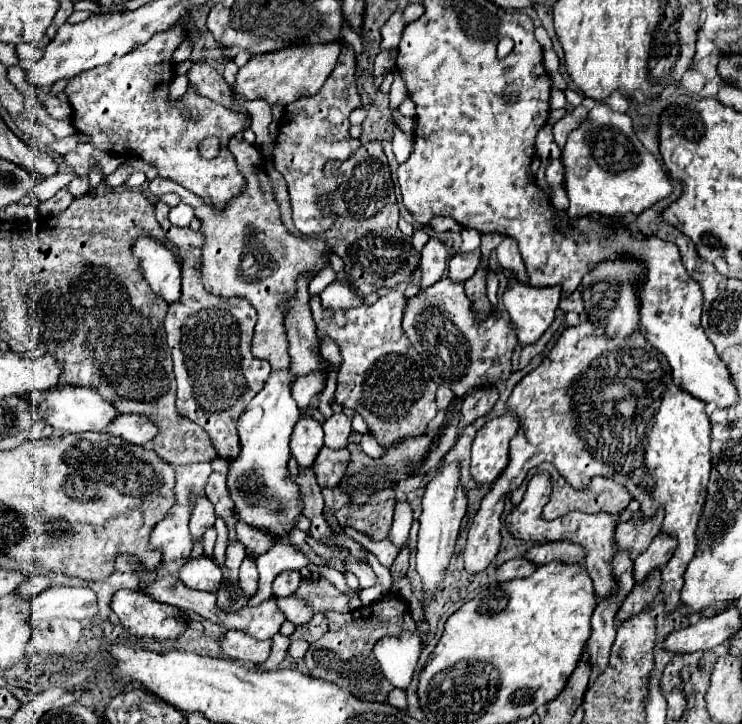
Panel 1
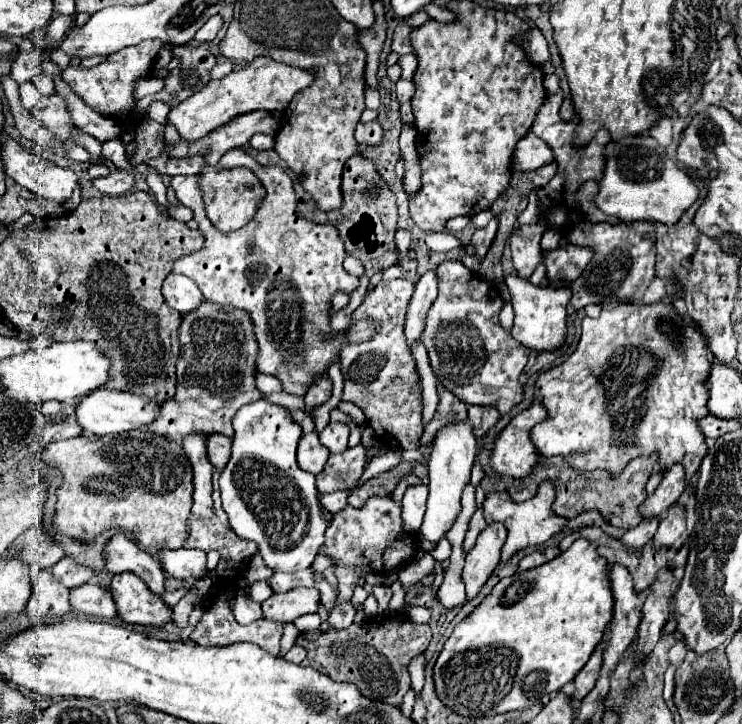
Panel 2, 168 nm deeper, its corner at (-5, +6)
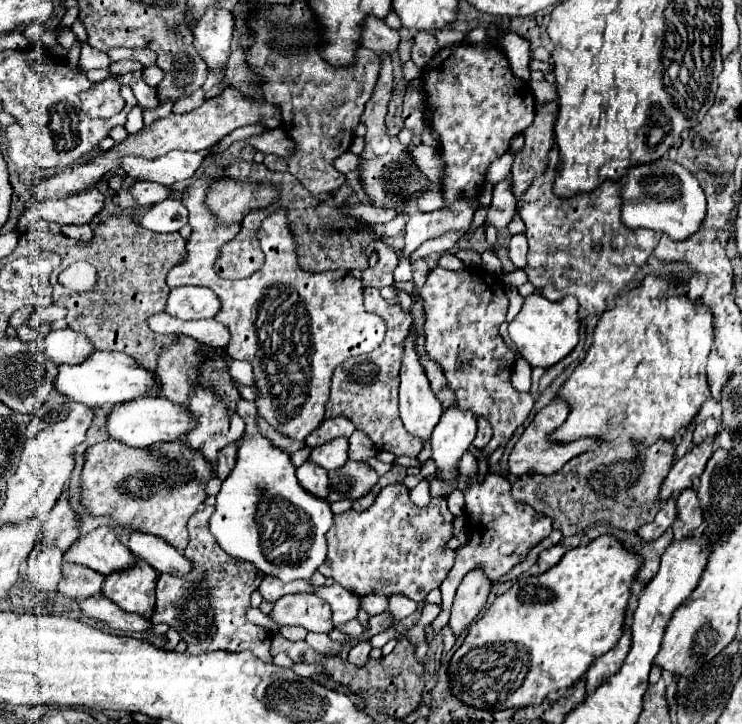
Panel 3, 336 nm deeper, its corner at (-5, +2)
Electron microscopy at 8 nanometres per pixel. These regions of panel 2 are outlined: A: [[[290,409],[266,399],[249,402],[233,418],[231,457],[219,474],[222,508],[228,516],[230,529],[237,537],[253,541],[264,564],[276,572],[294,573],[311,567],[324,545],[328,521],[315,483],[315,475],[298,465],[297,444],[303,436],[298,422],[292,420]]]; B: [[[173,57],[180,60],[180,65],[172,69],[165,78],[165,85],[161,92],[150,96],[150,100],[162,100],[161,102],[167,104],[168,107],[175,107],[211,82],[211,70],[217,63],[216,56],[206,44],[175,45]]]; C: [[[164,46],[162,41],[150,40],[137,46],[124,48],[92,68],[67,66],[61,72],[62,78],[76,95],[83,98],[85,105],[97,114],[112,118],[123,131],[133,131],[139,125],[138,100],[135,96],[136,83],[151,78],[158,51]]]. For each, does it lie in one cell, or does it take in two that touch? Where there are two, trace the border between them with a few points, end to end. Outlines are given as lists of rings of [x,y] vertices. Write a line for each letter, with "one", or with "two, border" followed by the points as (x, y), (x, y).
A: one
B: one
C: one

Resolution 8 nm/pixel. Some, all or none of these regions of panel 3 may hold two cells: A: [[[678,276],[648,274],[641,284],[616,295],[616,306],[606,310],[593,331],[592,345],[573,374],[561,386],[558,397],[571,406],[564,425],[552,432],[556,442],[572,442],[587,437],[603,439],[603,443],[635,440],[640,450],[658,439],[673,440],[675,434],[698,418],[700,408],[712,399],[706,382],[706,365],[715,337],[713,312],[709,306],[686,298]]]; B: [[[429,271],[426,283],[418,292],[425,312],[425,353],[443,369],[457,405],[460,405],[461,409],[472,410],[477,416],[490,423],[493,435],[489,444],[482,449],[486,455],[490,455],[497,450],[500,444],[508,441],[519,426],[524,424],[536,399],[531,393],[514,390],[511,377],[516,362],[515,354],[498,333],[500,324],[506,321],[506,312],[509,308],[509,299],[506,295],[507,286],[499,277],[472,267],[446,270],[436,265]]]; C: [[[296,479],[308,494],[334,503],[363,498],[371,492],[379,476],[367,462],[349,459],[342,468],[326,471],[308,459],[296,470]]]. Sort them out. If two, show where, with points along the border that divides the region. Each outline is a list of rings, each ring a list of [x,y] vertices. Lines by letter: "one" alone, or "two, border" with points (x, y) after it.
A: one
B: one
C: two, border (328, 471), (328, 485), (327, 499)

